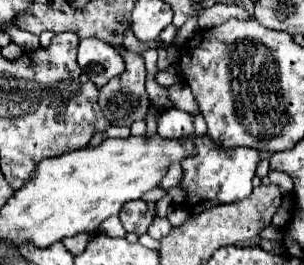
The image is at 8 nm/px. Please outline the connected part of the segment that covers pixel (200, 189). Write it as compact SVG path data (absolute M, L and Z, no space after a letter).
M207 136L195 138L195 148L197 154L193 158L185 158L181 162L183 166L183 178L181 182L167 190L167 194L163 196L163 200L157 202L157 214L155 216L165 216L167 208L171 204L183 206L183 208L191 208L203 200L217 200L219 204L229 204L229 202L237 202L241 198L247 198L253 190L251 180L255 176L255 168L261 160L259 150L251 150L251 148L233 148L233 150L213 150L211 142L207 140Z

